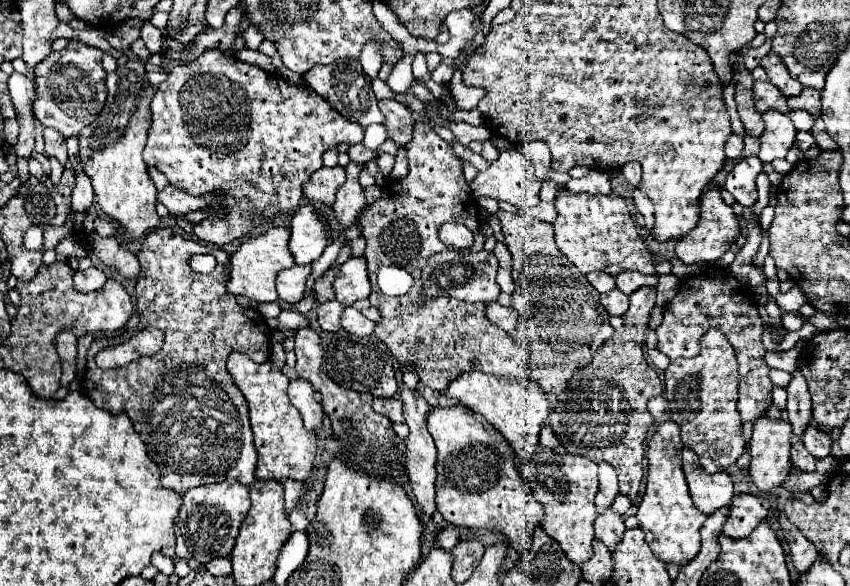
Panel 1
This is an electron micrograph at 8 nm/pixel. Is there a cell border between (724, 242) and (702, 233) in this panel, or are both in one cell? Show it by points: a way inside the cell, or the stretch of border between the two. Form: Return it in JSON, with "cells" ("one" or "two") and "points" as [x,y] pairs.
{"cells":"one","points":[[715,229],[704,227]]}

